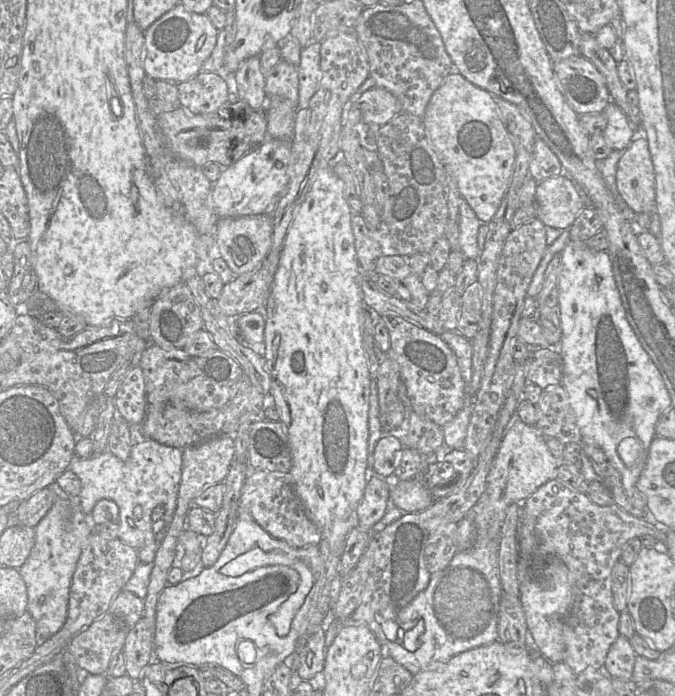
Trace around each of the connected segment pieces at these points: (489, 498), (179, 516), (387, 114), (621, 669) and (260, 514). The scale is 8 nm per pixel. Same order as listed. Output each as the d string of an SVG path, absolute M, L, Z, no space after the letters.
M517 416L512 417L485 489L471 509L477 529L474 544L458 551L444 570L431 574L428 586L398 611L402 623L419 620L424 623L417 650L408 651L404 642L399 642L394 647L395 651L390 652L393 659L411 674L435 669L459 654L498 641L498 613L502 596L498 556L507 509L512 503L524 502L540 486L555 479L561 462L550 453L544 435L537 428L524 424Z
M219 436L182 450L182 474L178 506L169 529L170 534L174 537L178 537L186 529L186 516L190 507L193 506L193 500L208 487L225 480L233 461L235 445L232 436Z
M382 87L366 90L354 104L361 112L362 121L368 125L384 125L403 112L400 101Z
M619 635L608 651L603 672L612 678L631 680L636 656L629 639Z
M251 470L241 489L239 518L254 520L271 536L296 548L318 545L323 536L295 492L289 472Z

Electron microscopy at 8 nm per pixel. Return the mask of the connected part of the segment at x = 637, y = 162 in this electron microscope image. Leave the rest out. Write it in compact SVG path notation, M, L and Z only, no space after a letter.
M646 138L632 141L616 171L618 199L635 214L655 211L655 174Z

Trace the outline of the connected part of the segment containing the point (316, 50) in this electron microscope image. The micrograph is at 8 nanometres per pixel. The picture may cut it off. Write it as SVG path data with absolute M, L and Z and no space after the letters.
M321 42L308 43L302 48L298 65L298 109L304 109L319 88L322 73L320 68Z

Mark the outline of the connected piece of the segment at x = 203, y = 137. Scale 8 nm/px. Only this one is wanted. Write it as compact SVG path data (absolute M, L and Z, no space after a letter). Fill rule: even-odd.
M242 99L210 114L195 114L179 106L159 115L158 123L172 152L198 167L207 162L228 167L268 139L266 111L254 110Z

